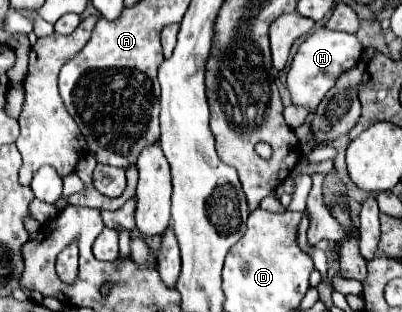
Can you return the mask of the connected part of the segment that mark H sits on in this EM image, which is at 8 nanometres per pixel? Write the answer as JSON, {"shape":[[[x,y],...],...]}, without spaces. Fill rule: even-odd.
{"shape":[[[326,27],[316,29],[298,47],[298,51],[290,63],[288,75],[286,75],[286,87],[290,91],[292,105],[306,107],[310,113],[316,113],[322,97],[334,87],[340,73],[354,67],[358,63],[358,59],[362,57],[362,53],[364,53],[364,47],[356,39],[356,35],[348,35],[342,31],[330,31]]]}

